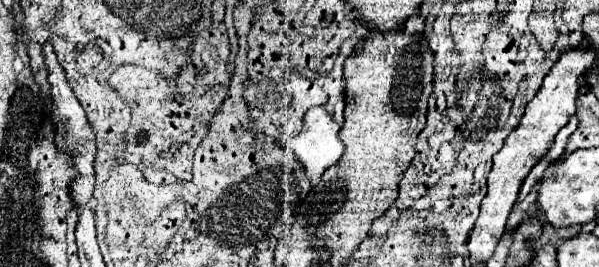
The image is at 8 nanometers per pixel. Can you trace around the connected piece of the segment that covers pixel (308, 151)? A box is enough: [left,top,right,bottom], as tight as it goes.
[280,106,344,186]

